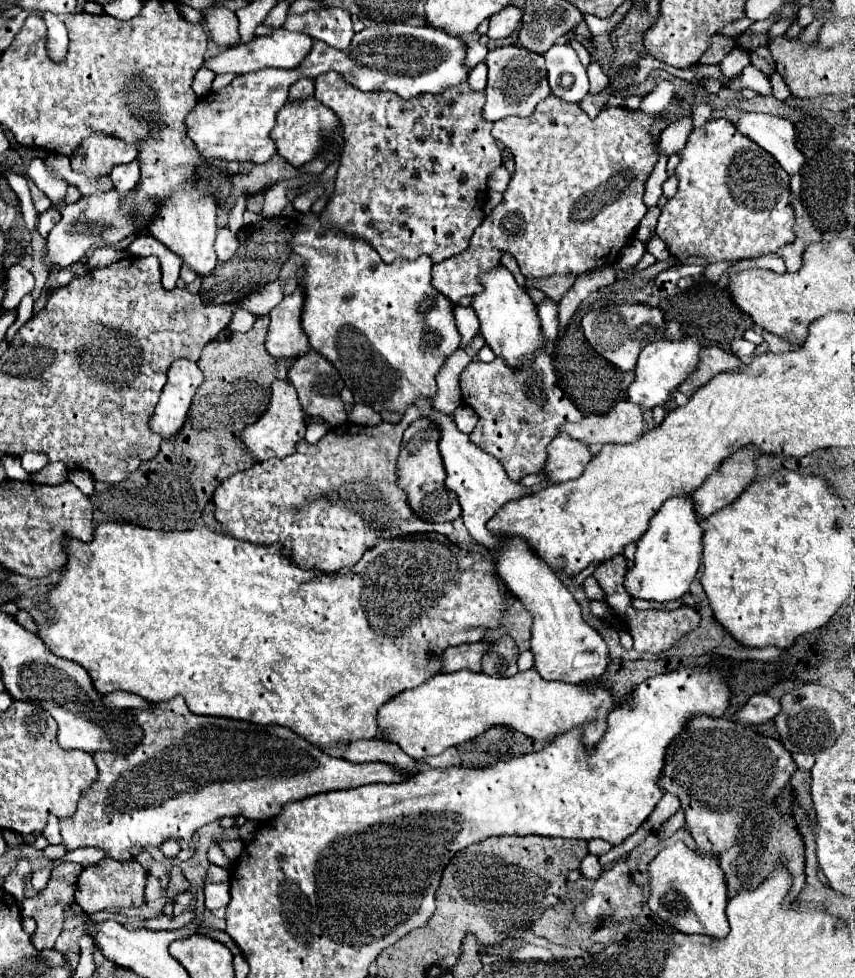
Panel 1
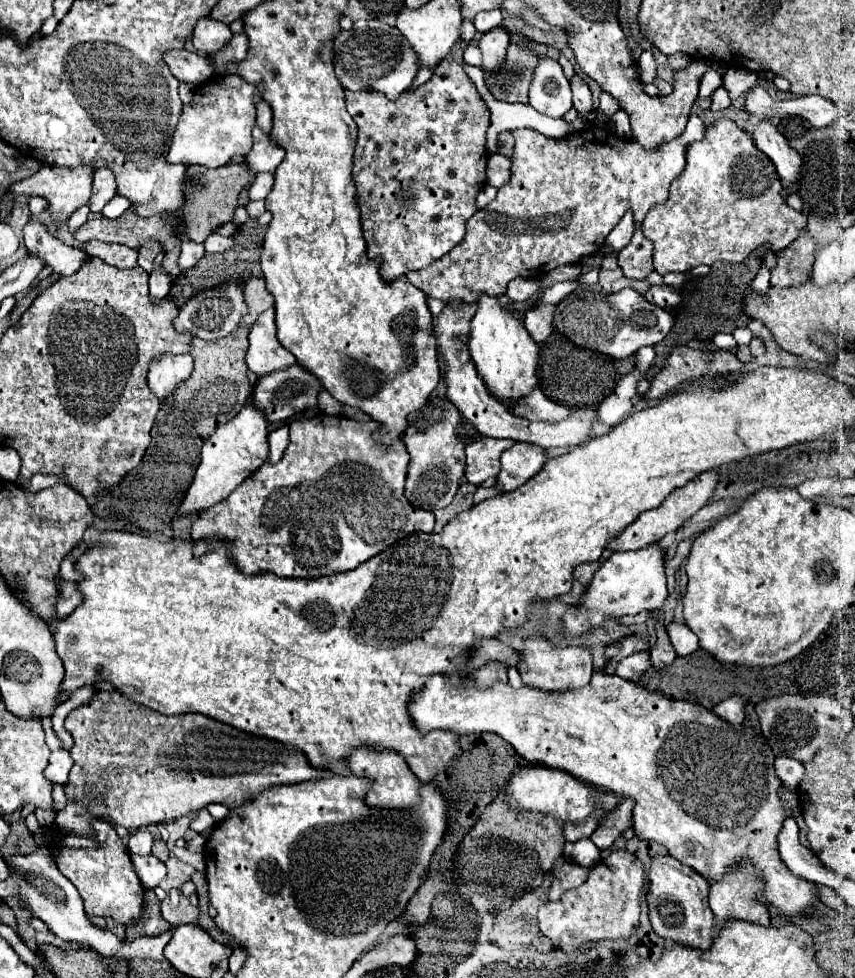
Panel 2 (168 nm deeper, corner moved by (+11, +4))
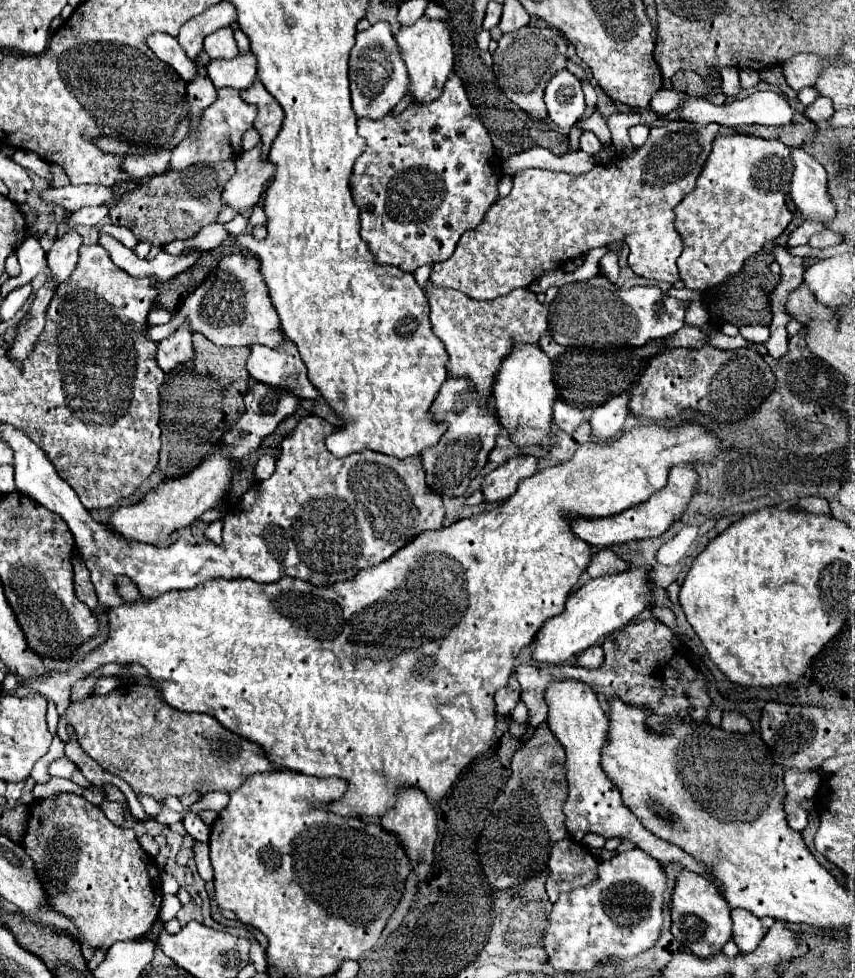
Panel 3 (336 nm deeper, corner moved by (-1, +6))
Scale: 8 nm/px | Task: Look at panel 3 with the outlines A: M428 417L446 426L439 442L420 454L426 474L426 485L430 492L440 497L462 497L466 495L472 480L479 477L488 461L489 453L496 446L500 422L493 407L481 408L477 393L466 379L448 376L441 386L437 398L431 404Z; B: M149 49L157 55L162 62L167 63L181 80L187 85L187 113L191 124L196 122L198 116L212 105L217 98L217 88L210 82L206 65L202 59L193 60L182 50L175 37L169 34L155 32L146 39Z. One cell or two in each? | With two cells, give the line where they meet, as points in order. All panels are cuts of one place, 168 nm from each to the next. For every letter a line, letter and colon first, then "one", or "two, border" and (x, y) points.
A: one
B: two, border (197, 59), (197, 73), (188, 84)

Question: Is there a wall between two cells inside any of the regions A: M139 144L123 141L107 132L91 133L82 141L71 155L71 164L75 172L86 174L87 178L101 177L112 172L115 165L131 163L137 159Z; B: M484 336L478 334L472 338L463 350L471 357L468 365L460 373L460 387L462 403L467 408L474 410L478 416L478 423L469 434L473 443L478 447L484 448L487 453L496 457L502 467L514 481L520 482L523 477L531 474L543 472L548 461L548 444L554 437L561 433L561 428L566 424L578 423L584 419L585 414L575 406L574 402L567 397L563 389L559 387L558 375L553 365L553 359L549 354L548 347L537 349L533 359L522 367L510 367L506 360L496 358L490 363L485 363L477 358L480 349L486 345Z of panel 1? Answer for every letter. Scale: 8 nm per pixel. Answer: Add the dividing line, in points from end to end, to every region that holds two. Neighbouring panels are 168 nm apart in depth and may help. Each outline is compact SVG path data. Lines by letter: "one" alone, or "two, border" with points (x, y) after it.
A: one
B: one

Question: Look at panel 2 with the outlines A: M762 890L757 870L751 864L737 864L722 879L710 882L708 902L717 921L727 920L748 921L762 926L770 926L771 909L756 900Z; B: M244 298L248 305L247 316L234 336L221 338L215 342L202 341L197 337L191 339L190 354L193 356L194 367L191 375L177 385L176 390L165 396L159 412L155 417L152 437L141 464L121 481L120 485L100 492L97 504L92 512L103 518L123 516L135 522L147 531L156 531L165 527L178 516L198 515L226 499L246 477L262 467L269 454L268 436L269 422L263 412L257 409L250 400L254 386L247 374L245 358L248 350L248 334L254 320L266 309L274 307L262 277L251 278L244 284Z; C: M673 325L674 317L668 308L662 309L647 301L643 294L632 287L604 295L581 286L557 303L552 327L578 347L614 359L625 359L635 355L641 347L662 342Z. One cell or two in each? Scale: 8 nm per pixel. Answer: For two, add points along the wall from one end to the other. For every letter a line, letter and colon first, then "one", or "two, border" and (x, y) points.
A: one
B: two, border (249, 399), (202, 444), (199, 451), (200, 458), (198, 464), (178, 505), (178, 515)
C: one

